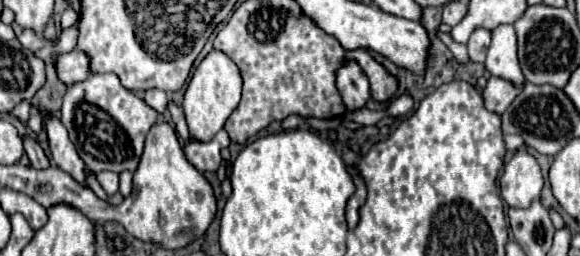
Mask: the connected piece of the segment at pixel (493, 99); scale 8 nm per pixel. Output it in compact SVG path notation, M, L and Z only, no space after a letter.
M489 78L487 86L483 88L485 106L491 112L503 114L519 92L521 92L521 88L517 88L513 82L509 82L505 78Z

